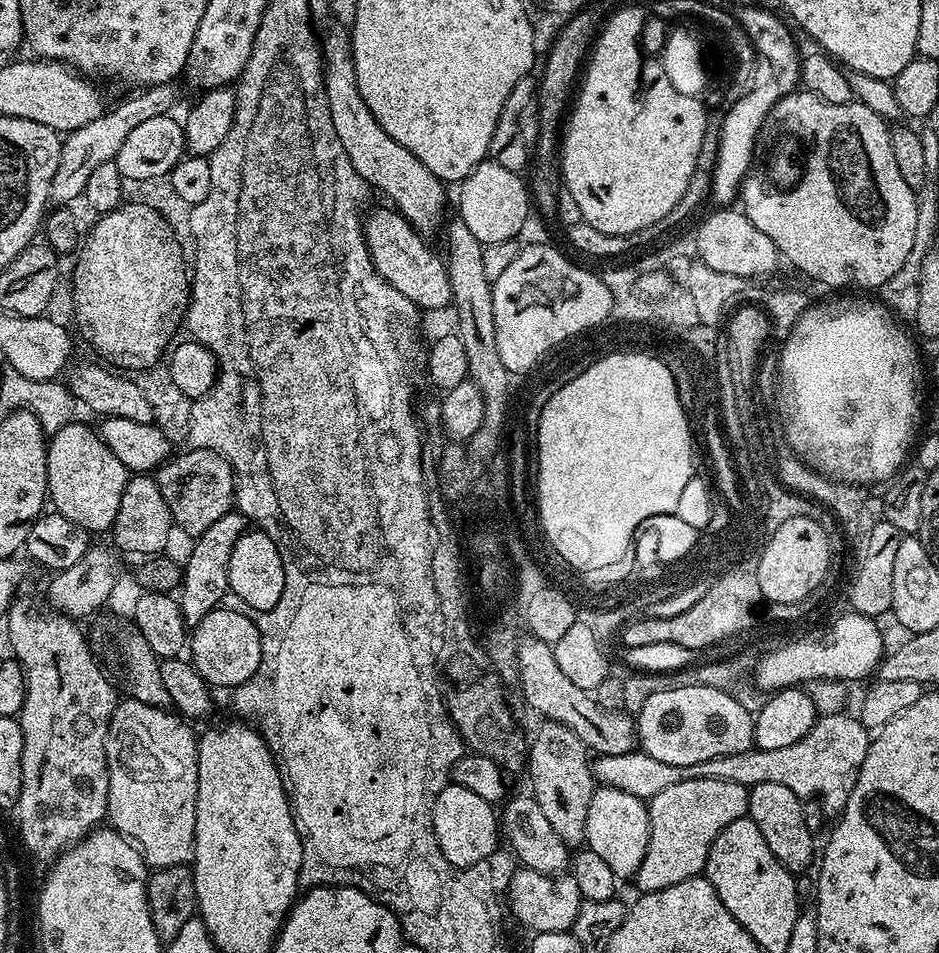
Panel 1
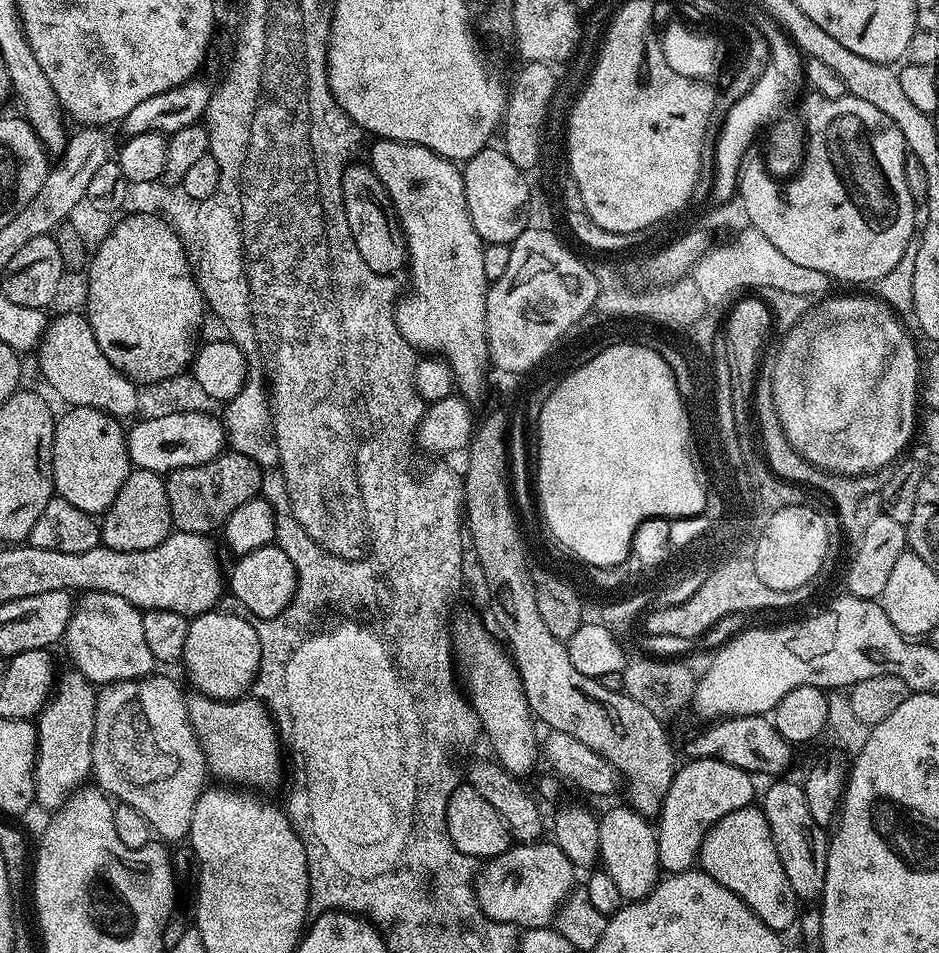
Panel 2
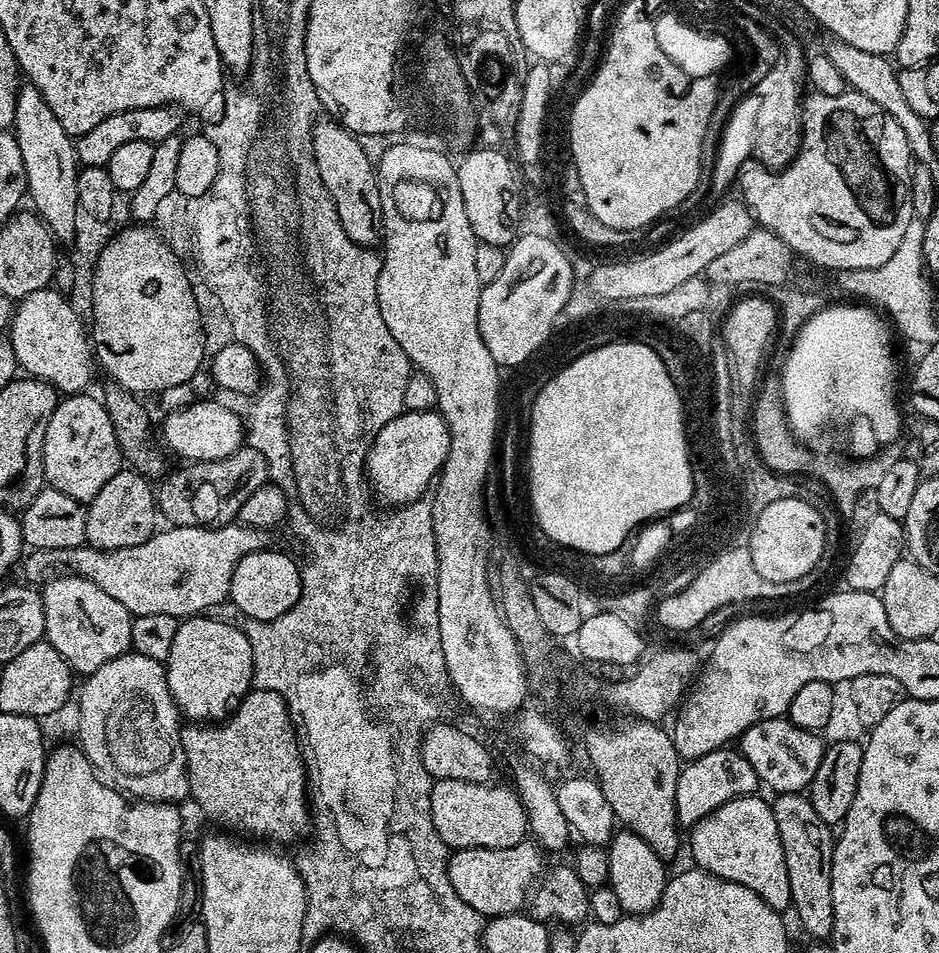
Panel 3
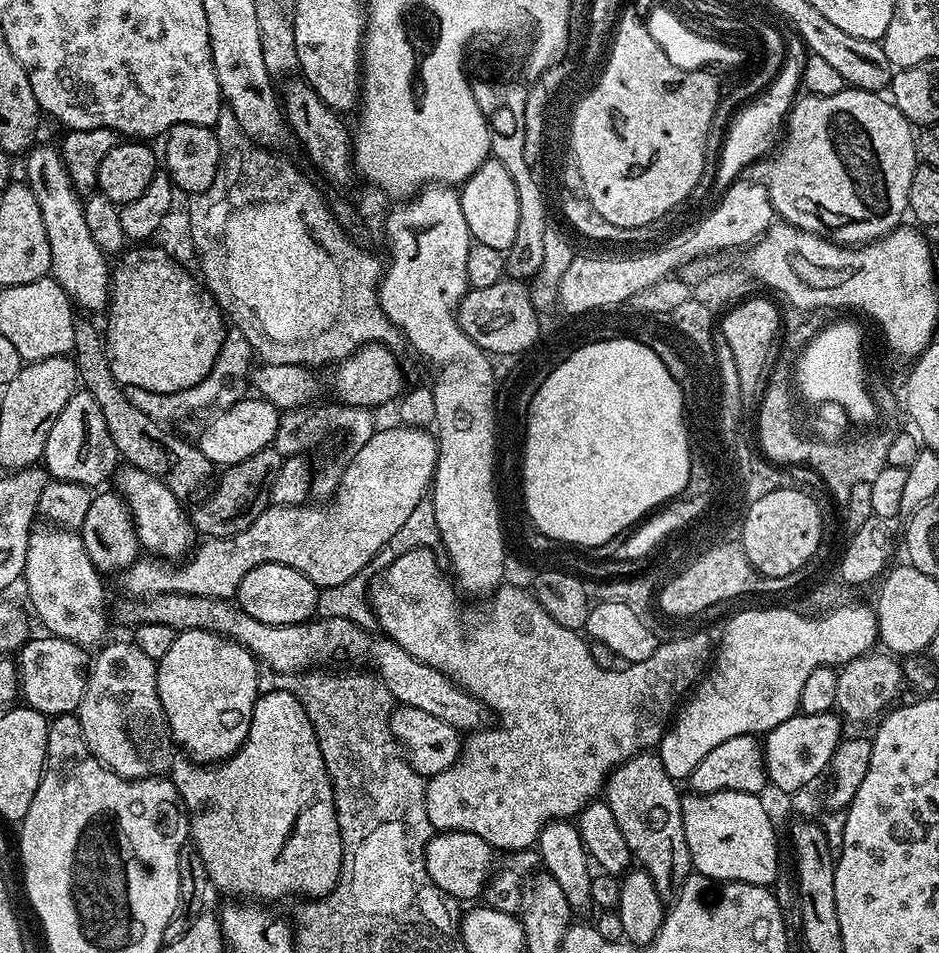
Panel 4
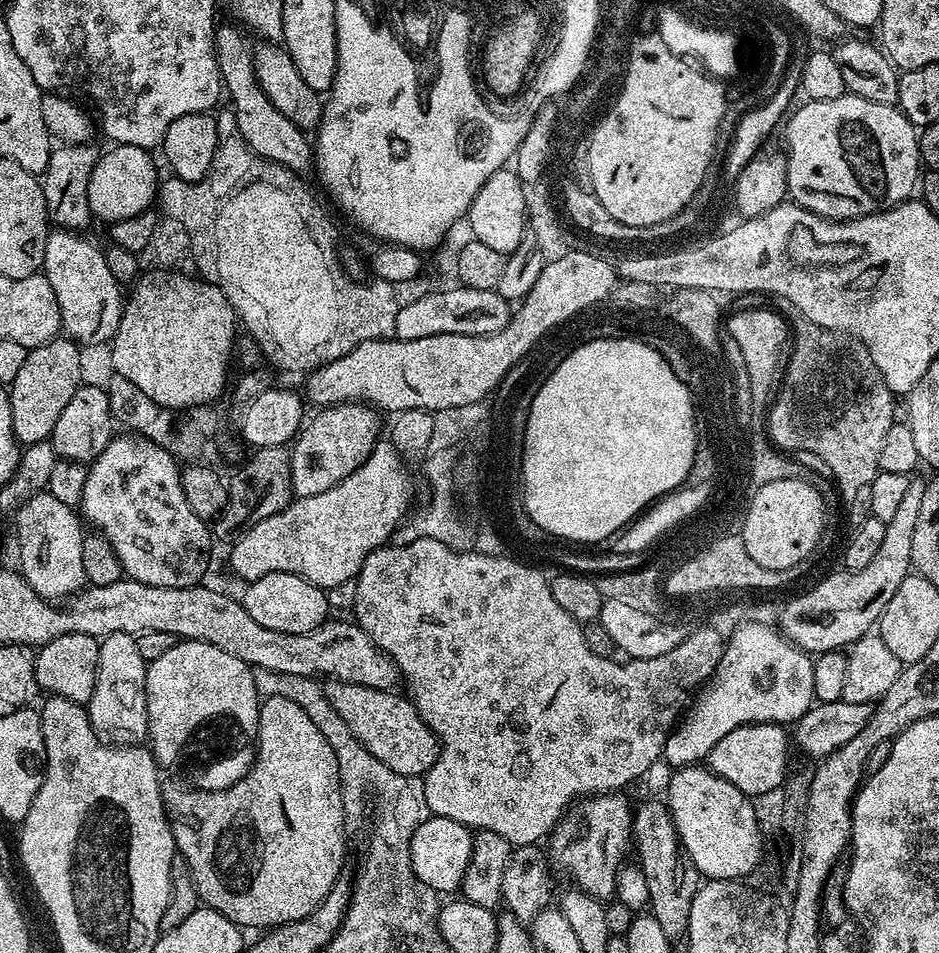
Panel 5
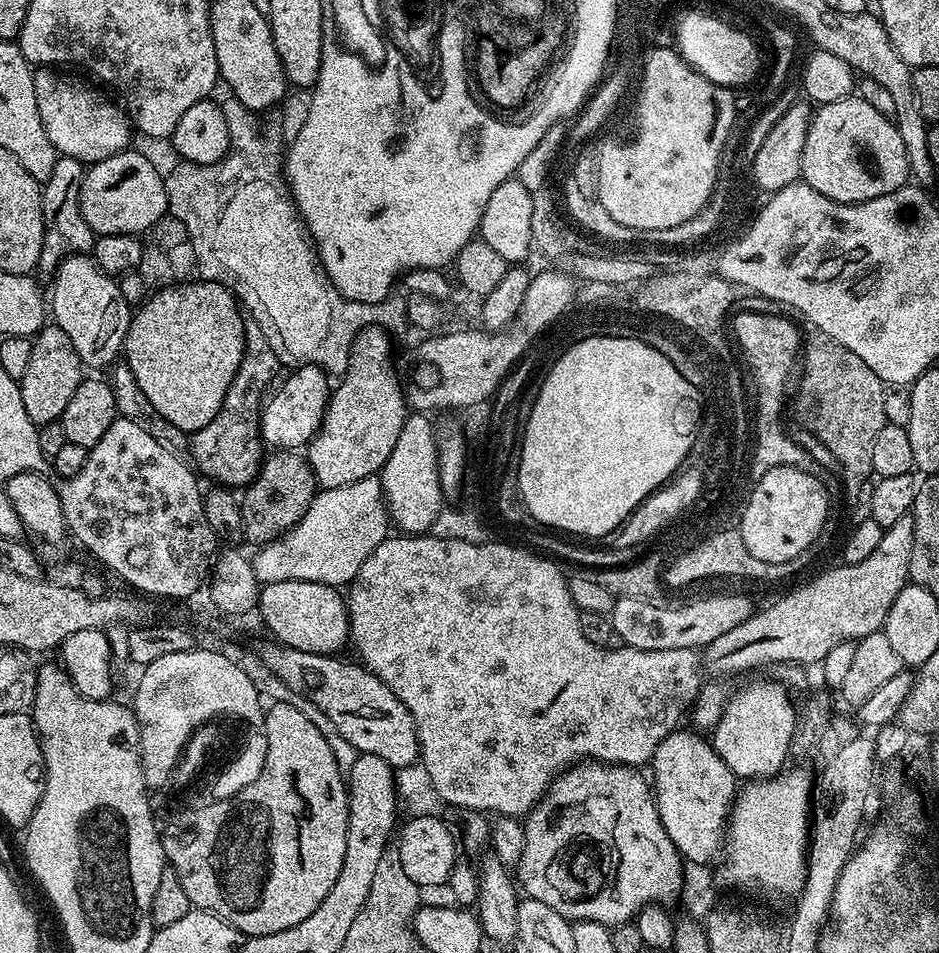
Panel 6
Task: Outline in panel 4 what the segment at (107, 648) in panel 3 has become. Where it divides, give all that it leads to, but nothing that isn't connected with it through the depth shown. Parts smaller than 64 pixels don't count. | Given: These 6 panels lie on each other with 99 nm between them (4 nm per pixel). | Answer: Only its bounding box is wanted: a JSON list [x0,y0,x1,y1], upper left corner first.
[22,526,110,650]

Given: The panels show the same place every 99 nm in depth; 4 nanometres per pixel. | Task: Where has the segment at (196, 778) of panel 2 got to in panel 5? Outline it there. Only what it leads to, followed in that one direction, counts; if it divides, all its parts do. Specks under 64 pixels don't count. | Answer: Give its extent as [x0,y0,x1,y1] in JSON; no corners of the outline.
[88,634,148,742]

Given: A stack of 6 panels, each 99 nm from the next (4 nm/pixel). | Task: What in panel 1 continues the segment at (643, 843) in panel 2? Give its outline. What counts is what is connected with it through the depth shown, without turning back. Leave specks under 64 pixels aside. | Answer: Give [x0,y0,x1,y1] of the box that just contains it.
[587,787,648,878]

